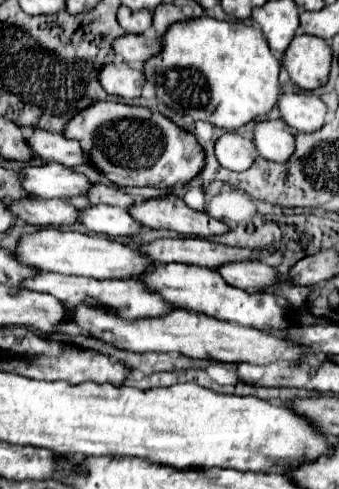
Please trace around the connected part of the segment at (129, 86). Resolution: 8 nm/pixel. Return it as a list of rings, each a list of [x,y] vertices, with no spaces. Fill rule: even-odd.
[[[110,62],[104,64],[98,72],[98,80],[108,94],[120,98],[136,98],[140,96],[140,86],[144,84],[144,74],[140,70],[132,70],[128,64]]]

